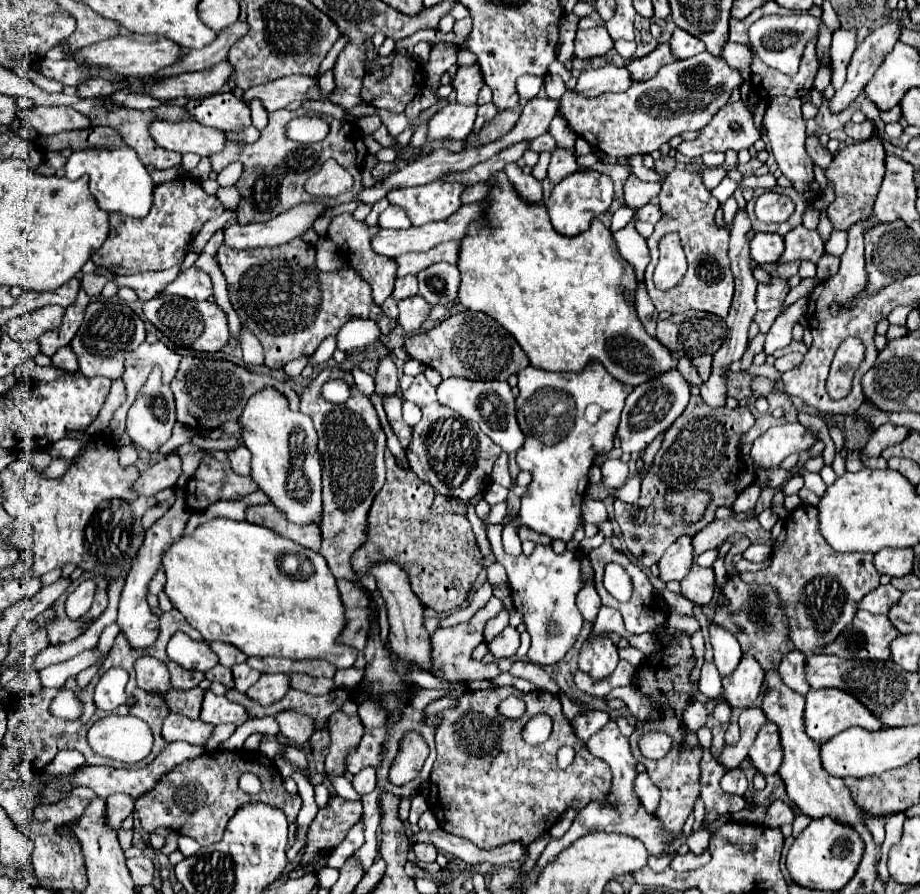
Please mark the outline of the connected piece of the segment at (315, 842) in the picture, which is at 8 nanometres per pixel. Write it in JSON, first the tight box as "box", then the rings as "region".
{"box":[298,797,362,867],"region":[[[332,797],[328,807],[320,809],[310,825],[304,857],[298,867],[308,865],[308,861],[322,849],[334,849],[344,841],[350,827],[362,817],[362,801],[346,801],[342,797]]]}

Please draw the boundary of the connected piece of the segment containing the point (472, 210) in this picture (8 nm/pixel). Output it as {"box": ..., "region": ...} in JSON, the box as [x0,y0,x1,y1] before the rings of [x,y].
{"box":[372,201,486,257],"region":[[[478,201],[478,203],[462,205],[460,211],[456,211],[456,215],[450,215],[450,219],[446,219],[446,221],[426,223],[426,225],[408,227],[408,229],[380,229],[374,235],[374,239],[372,239],[372,249],[378,255],[384,255],[384,257],[398,257],[398,255],[408,253],[408,251],[428,251],[428,249],[432,249],[438,243],[452,241],[452,239],[462,239],[466,235],[466,229],[468,229],[470,221],[480,219],[484,215],[484,207],[486,207],[486,203],[484,201]]]}

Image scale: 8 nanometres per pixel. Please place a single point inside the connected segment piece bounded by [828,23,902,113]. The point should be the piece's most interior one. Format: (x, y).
(869, 54)

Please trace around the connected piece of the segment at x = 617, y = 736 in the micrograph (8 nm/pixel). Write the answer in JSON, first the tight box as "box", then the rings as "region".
{"box":[536,721,674,867],"region":[[[608,721],[600,731],[596,731],[588,741],[586,741],[586,749],[594,755],[594,757],[600,757],[602,761],[606,761],[612,769],[612,793],[610,793],[610,803],[608,805],[596,805],[596,803],[590,803],[588,807],[584,807],[574,823],[570,825],[568,833],[562,837],[562,839],[552,839],[544,853],[540,855],[538,859],[538,865],[536,867],[544,867],[544,863],[548,863],[548,859],[556,859],[556,855],[560,855],[560,851],[568,849],[574,841],[578,841],[580,837],[588,835],[588,833],[596,833],[596,831],[604,831],[604,833],[626,833],[626,835],[632,835],[632,837],[640,837],[642,843],[646,843],[646,849],[650,855],[654,857],[660,857],[664,855],[664,851],[668,849],[668,845],[674,841],[672,835],[668,835],[668,831],[664,831],[660,827],[660,823],[654,821],[652,815],[646,813],[646,809],[642,807],[640,799],[636,797],[634,793],[634,779],[636,779],[636,759],[632,757],[630,753],[630,743],[628,743],[628,737],[624,737],[620,731],[618,731],[618,725],[616,721]]]}

